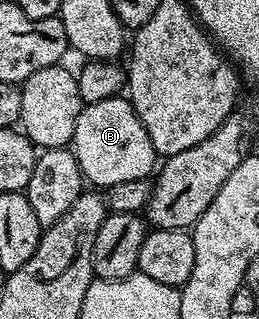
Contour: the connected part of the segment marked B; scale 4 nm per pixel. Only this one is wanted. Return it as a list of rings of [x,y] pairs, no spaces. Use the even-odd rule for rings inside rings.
[[[124,95],[82,107],[71,141],[71,151],[79,162],[81,175],[90,185],[98,184],[93,186],[101,190],[116,183],[148,181],[154,175],[159,160],[143,122]]]

